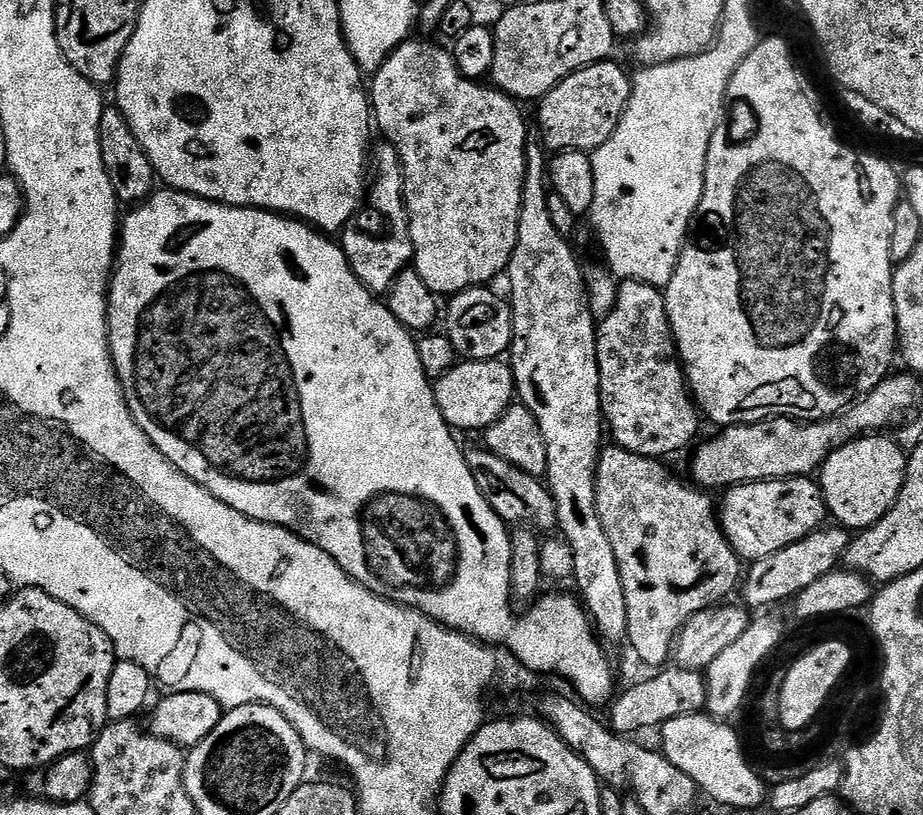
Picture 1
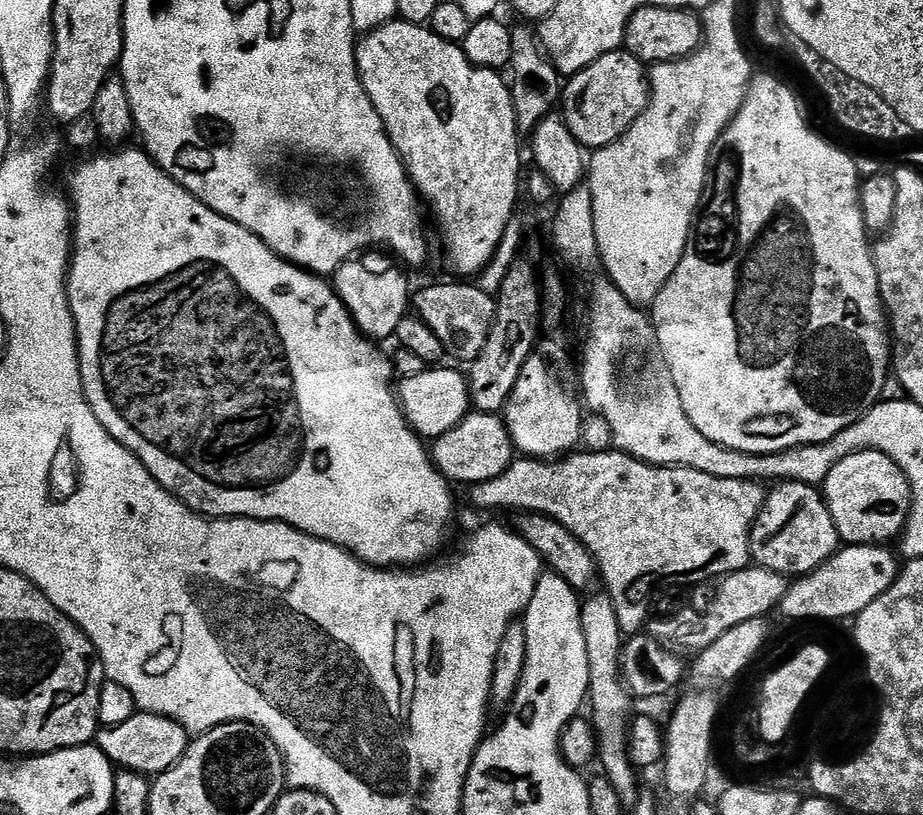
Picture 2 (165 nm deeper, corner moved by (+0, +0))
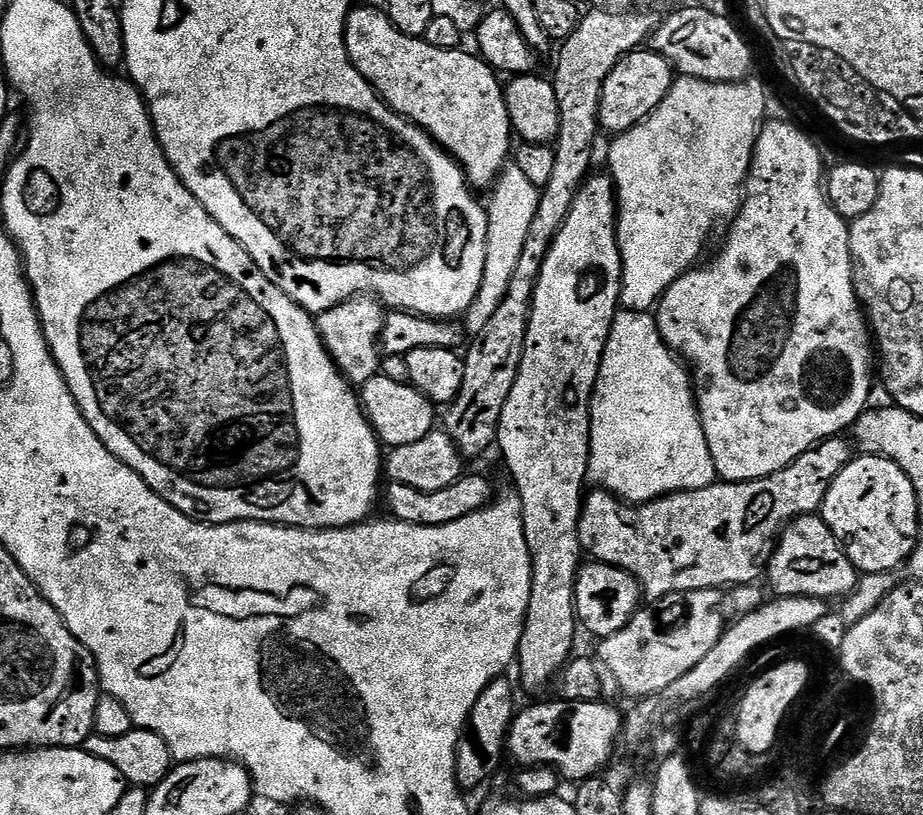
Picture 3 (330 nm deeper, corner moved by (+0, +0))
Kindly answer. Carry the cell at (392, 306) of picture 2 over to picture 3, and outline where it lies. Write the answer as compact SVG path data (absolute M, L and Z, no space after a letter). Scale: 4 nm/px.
M365 294L334 306L315 317L316 329L324 343L326 351L332 355L332 361L353 386L362 386L380 372L382 349L380 335L386 312L379 300Z

